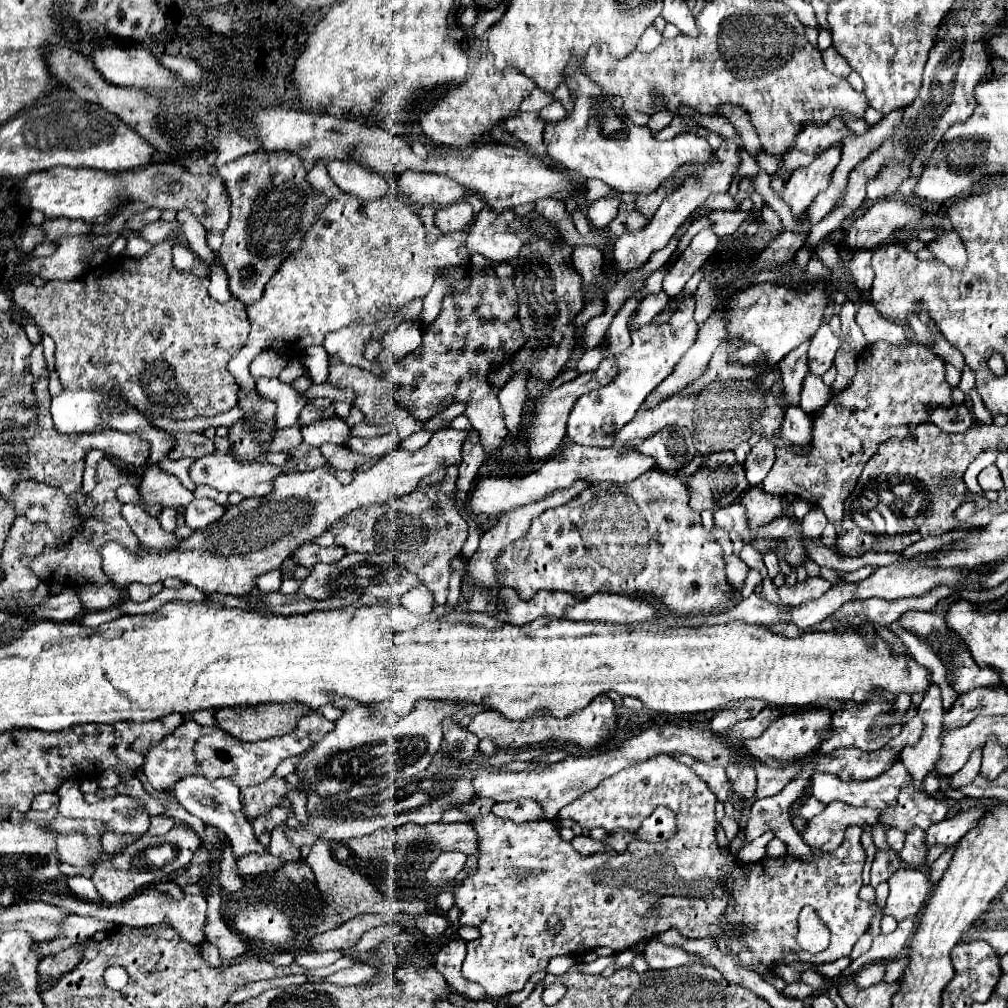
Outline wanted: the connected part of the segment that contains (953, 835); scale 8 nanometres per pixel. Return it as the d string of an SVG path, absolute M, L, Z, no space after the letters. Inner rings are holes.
M973 807L967 809L963 813L957 813L955 817L949 817L941 823L935 823L929 827L927 835L927 845L955 845L959 843L959 839L977 825L977 821L985 815L985 807Z

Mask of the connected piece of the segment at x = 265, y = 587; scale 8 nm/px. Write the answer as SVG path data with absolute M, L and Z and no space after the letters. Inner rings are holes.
M275 569L275 571L269 571L269 573L257 575L255 583L257 583L257 589L259 589L261 593L273 593L273 591L279 591L279 585L281 585L281 571Z

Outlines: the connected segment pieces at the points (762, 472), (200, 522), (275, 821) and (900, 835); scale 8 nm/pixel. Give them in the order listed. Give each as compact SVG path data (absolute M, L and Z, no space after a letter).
M761 439L751 453L745 459L745 473L747 473L747 481L749 485L761 485L761 481L767 477L769 469L775 463L775 439Z
M193 499L187 505L185 519L187 519L189 527L193 527L193 529L205 529L207 525L217 523L217 519L223 517L225 509L227 509L225 505L219 505L219 503L211 501L211 499Z
M273 807L271 811L259 815L255 821L253 821L253 827L255 827L255 835L259 839L259 843L263 843L265 847L269 845L269 837L271 837L271 831L285 823L287 821L287 815L289 811L287 809L281 809L281 807Z
M889 829L887 831L887 841L889 841L889 845L891 845L891 849L893 851L899 851L901 847L903 847L903 841L905 841L905 833L903 831L899 831L899 829Z

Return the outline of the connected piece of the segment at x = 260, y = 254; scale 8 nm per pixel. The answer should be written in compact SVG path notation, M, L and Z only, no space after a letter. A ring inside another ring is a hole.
M249 153L243 155L231 163L225 163L223 167L213 167L213 175L221 175L225 181L229 199L231 199L231 219L229 227L223 233L223 245L217 251L219 263L225 267L229 275L229 289L235 299L239 299L245 307L253 305L263 297L267 281L273 277L273 273L279 269L279 265L299 249L301 239L305 231L315 223L317 211L327 205L325 197L317 197L315 189L305 181L307 169L305 163L297 159L293 153Z

